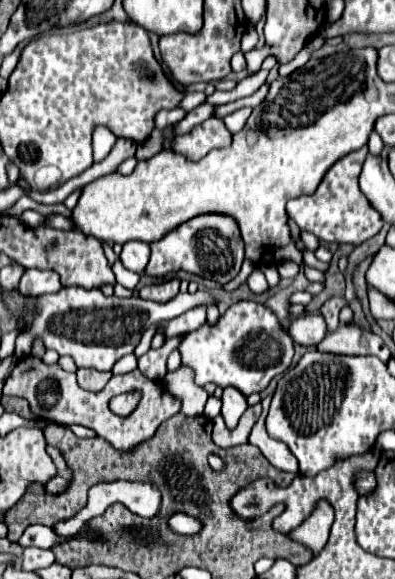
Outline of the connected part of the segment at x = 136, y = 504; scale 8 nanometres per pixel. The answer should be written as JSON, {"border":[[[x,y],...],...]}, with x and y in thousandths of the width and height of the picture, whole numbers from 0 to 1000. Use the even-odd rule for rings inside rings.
{"border":[[[271,832],[271,836],[241,836],[225,846],[225,867],[215,881],[197,884],[185,895],[147,902],[134,908],[139,919],[162,924],[190,924],[215,902],[238,891],[256,891],[266,877],[286,867],[316,870],[332,884],[382,895],[403,884],[408,874],[408,853],[382,836],[342,836],[342,832]]]}

